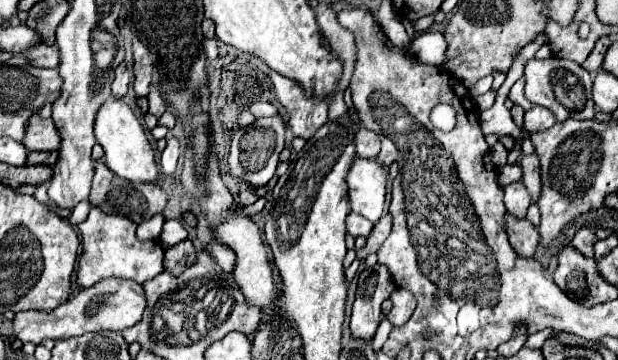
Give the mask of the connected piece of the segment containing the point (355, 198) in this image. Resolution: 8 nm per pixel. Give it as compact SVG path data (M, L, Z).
M355 159L347 175L351 211L375 223L383 213L385 203L385 169L373 159Z

